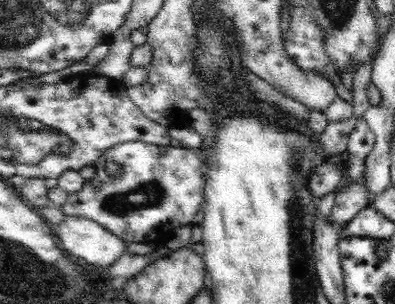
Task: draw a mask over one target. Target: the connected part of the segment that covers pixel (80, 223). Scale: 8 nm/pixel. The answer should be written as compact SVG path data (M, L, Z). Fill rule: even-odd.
M66 216L54 230L64 252L93 266L110 268L128 253L126 241L91 219Z

